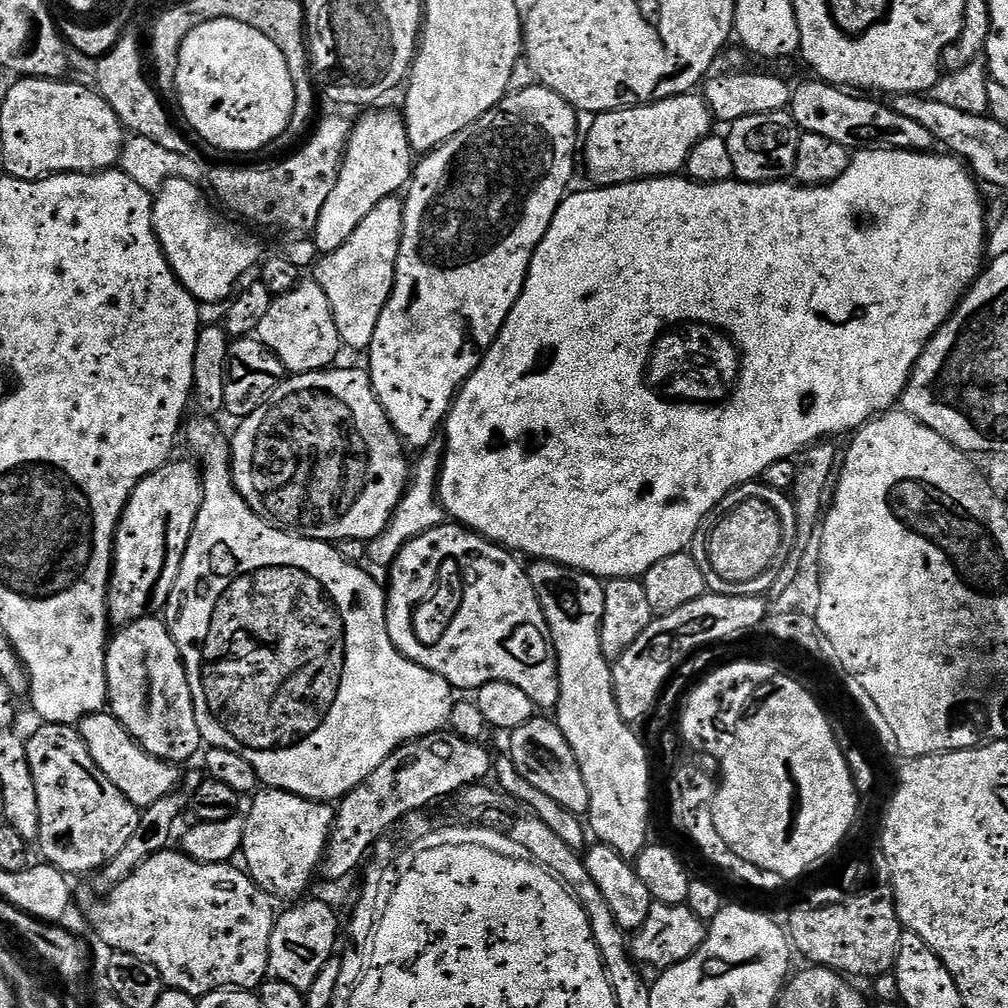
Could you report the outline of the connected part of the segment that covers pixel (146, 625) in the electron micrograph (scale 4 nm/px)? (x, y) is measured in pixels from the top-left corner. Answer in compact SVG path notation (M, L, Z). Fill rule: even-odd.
M145 618L136 620L132 624L125 624L119 629L120 632L111 637L108 642L108 653L106 654L106 678L108 679L108 703L112 715L118 718L118 722L122 722L122 726L128 731L134 739L136 739L142 747L150 754L154 754L160 760L169 762L181 762L180 760L188 760L196 751L199 753L202 748L200 739L200 731L198 730L198 722L194 714L194 698L190 694L190 682L186 678L186 670L184 669L184 660L180 657L178 646L174 642L174 638L168 632L168 626L160 618Z

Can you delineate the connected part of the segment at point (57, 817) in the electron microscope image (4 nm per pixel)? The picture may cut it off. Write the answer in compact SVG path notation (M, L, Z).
M45 724L39 725L40 729L33 734L32 737L27 737L28 756L30 764L30 772L33 774L35 793L38 798L38 815L41 819L40 834L38 839L38 846L40 852L47 863L52 864L65 874L73 874L72 872L88 872L88 874L95 873L97 870L103 868L111 862L112 859L118 854L119 851L129 842L133 837L134 832L138 828L141 809L135 808L128 799L126 794L122 794L122 790L118 790L118 786L114 786L114 782L110 782L110 778L106 778L106 774L102 774L102 770L98 770L98 762L94 762L94 758L90 758L90 750L86 750L86 742L82 738L79 727L71 724Z

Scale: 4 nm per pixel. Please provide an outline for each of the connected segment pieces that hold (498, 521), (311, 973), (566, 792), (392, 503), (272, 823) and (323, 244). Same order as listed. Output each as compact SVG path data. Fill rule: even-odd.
M868 146L857 151L851 157L845 172L828 184L809 186L782 180L775 180L769 184L751 184L735 178L717 184L699 184L697 180L688 179L687 175L673 174L654 176L646 180L630 180L627 184L609 188L592 186L589 187L589 192L574 193L573 191L565 195L542 242L532 251L528 277L522 294L518 294L518 302L514 302L514 310L510 310L498 338L484 355L483 362L465 380L464 387L457 392L452 408L448 411L448 419L442 428L442 435L446 441L446 454L438 477L440 503L444 505L445 513L455 523L463 524L464 527L480 533L481 536L513 553L525 552L532 560L549 560L565 564L577 568L579 572L589 572L592 576L601 577L605 581L617 578L642 578L648 573L650 566L654 566L654 562L662 562L662 558L670 558L670 554L685 551L696 537L697 530L729 499L730 494L735 493L743 484L759 481L765 470L774 466L774 462L799 457L805 448L825 438L836 438L832 436L840 436L843 432L855 433L869 420L897 407L918 358L926 350L934 334L950 319L985 267L984 200L980 197L979 187L981 188L981 185L972 175L968 165L963 160L945 154L943 151L911 152Z
M301 899L293 908L281 911L276 917L276 925L270 934L270 950L268 951L268 970L275 979L294 986L299 992L308 993L310 986L326 962L334 959L338 952L336 935L341 935L342 922L336 912L324 900Z
M533 718L530 722L511 729L510 757L517 773L524 775L530 785L538 787L550 798L554 798L554 801L560 803L566 810L577 814L587 813L590 794L586 790L578 758L574 758L574 750L570 750L570 742L566 742L566 734L562 734L555 719L540 719Z
M333 366L323 372L301 372L292 374L285 379L265 400L258 410L254 410L249 416L243 417L236 428L236 433L231 433L232 445L232 481L238 494L257 514L265 518L271 518L277 525L288 530L295 530L301 536L307 536L310 540L323 540L325 542L340 542L336 540L361 540L367 542L375 536L381 536L393 523L397 515L400 500L404 497L404 489L410 483L410 464L408 468L408 456L406 445L399 434L394 430L386 410L382 410L376 391L372 389L372 379L363 367L340 368Z
M269 787L257 791L254 799L256 801L253 802L252 809L246 812L244 821L243 867L248 875L252 877L254 883L273 897L303 897L307 893L304 891L311 886L312 879L317 879L320 861L323 860L324 851L328 848L332 824L336 821L333 805L328 802L308 800L304 796L299 796L293 792L283 792L281 788Z
M370 110L353 125L338 181L319 215L312 239L321 255L337 251L362 224L362 220L386 197L401 193L412 178L416 162L403 113L394 110ZM376 111L376 112L372 112Z

